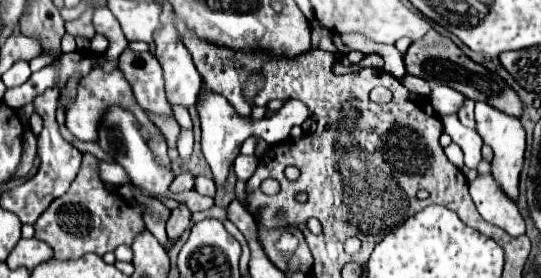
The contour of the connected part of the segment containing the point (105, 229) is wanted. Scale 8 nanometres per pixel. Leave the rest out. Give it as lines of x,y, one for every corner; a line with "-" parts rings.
84,154
82,168
70,190
48,206
34,228
36,238
52,246
54,258
68,260
80,258
88,252
104,256
106,252
114,252
114,248
120,244
130,246
134,236
144,230
144,222
140,206
132,208
116,192
104,190
104,184
98,178
98,158
92,154

